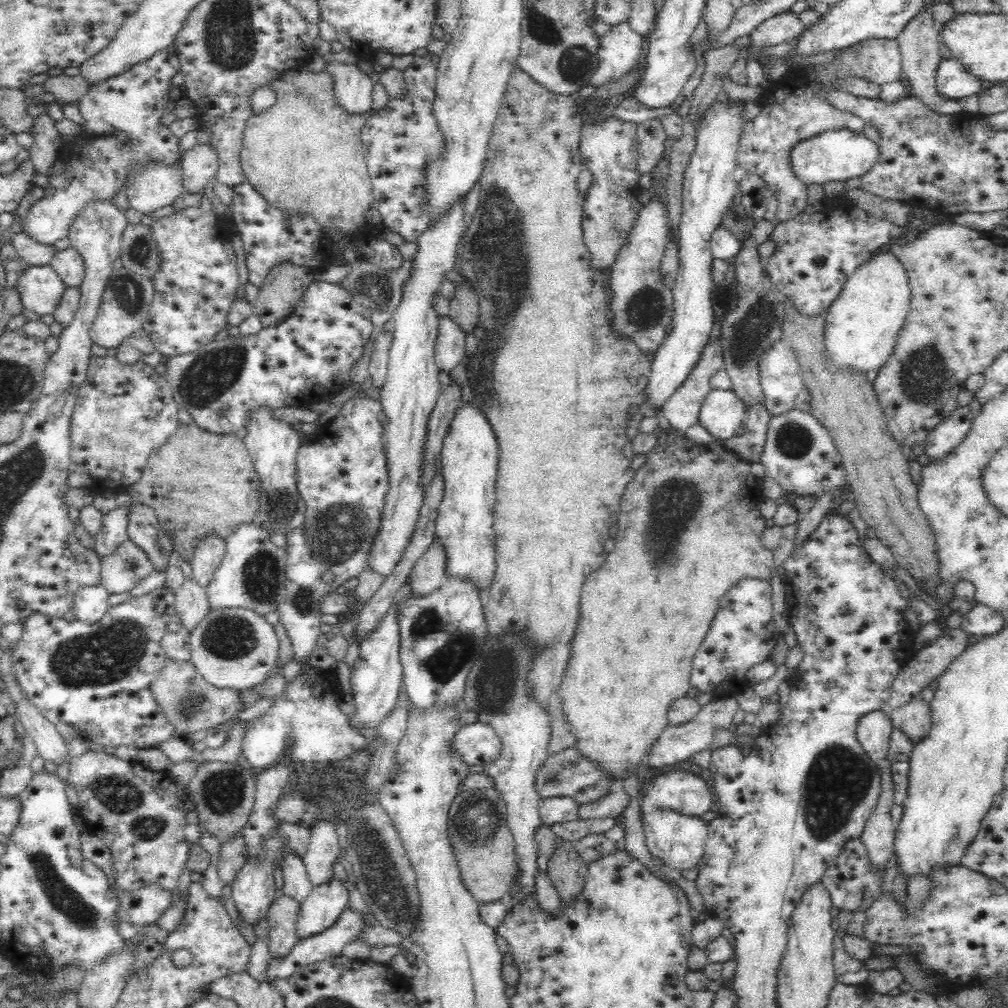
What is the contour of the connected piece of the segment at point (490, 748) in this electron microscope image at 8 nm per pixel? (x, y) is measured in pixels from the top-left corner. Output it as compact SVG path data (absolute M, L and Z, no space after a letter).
M477 720L458 730L453 740L453 750L466 764L485 766L500 756L502 743L491 724Z

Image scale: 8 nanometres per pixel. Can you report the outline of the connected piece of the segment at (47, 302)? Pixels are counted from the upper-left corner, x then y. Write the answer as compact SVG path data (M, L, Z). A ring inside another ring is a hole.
M29 266L17 280L17 289L24 308L42 314L53 314L67 286L51 267Z

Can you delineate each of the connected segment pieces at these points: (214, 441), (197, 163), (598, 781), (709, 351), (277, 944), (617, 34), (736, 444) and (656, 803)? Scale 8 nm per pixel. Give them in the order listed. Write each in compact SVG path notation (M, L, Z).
M194 421L190 424L178 422L176 430L160 444L160 448L148 454L140 480L130 484L128 494L136 502L154 509L161 527L170 536L173 550L180 553L184 561L191 563L194 549L200 540L215 532L227 537L238 524L258 519L260 479L254 470L254 461L242 438L235 433L216 434L200 428Z
M197 143L190 151L181 154L179 164L182 193L198 194L208 181L214 179L218 168L216 151L210 145Z
M575 746L549 756L537 770L535 787L541 798L568 796L579 805L595 803L616 790L617 780L601 764L586 758Z
M721 337L717 342L708 344L684 384L662 406L661 412L672 428L685 433L690 426L699 422L702 403L712 389L710 378L712 374L725 368L723 352Z
M290 896L274 899L269 906L266 925L269 926L270 958L278 959L291 955L296 940L296 914L301 903Z
M629 21L611 26L598 40L598 69L591 77L591 85L598 87L625 76L638 63L644 36L638 34Z
M764 400L752 402L747 407L744 434L734 435L732 438L726 439L723 446L750 463L760 463L770 418L771 414L767 411Z
M679 769L658 775L642 796L640 805L641 812L671 808L690 816L700 816L715 809L716 800L704 778Z

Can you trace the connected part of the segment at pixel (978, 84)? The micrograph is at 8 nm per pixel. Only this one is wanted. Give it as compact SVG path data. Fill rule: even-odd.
M952 56L940 61L935 78L938 93L948 99L960 101L983 90L982 80L969 73L960 61Z

